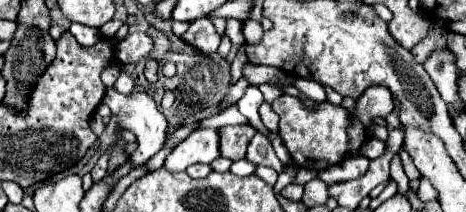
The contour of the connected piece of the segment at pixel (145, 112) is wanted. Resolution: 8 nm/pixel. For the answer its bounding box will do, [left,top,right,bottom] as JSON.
[103,88,167,168]

